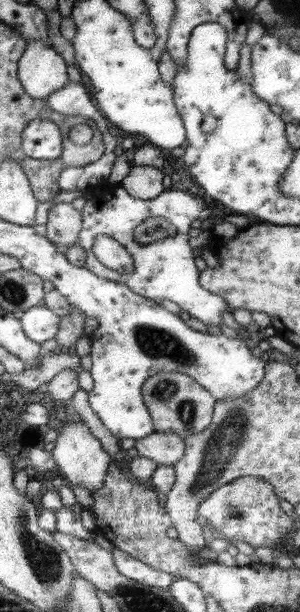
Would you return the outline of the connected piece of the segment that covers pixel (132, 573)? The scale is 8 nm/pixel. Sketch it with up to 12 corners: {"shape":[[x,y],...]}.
{"shape":[[113,548],[119,574],[131,582],[169,590],[175,576]]}

